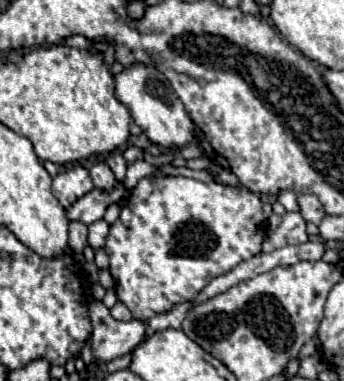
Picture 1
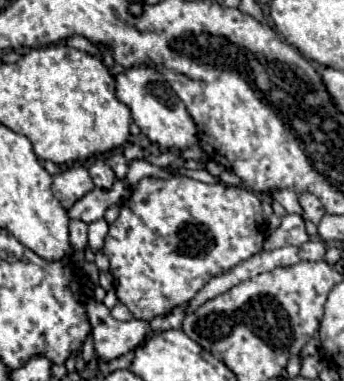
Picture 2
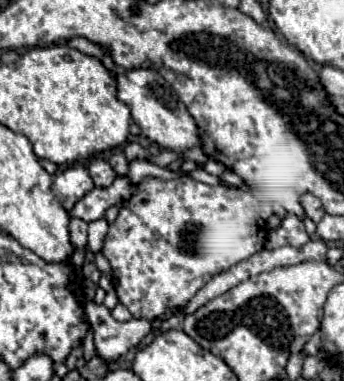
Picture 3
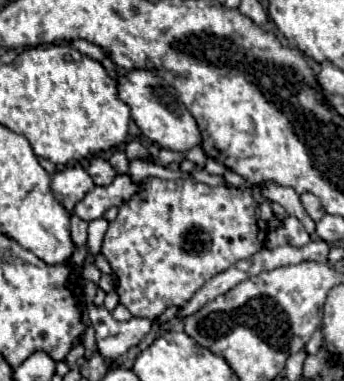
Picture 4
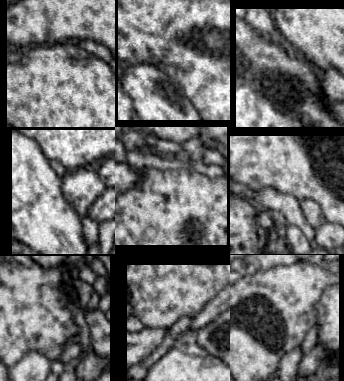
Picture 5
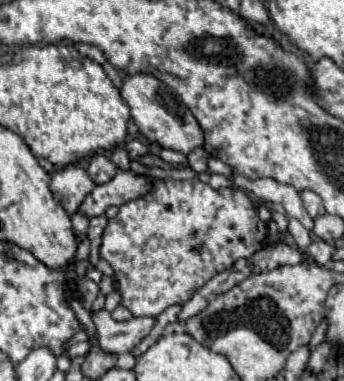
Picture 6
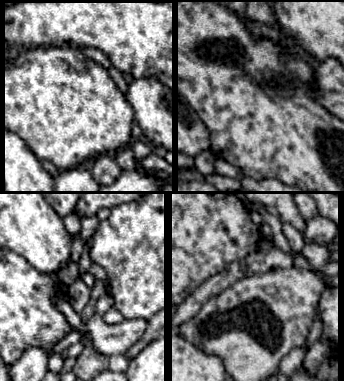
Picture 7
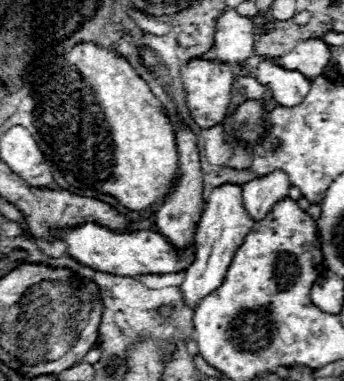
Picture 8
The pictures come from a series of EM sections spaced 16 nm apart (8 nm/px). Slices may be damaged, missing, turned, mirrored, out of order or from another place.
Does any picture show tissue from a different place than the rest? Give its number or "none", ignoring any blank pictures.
8

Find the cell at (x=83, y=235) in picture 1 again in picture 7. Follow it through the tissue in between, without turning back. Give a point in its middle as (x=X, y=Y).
(x=72, y=223)

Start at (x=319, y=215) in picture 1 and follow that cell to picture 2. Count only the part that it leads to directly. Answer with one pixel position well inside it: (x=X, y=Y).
(x=312, y=209)

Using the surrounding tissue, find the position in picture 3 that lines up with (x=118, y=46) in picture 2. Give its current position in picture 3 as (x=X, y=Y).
(x=118, y=46)

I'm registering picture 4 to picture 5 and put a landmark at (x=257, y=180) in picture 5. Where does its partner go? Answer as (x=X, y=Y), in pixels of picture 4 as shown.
(x=257, y=172)

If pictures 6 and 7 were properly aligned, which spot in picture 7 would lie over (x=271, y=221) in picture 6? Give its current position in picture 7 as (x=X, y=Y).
(x=264, y=224)

